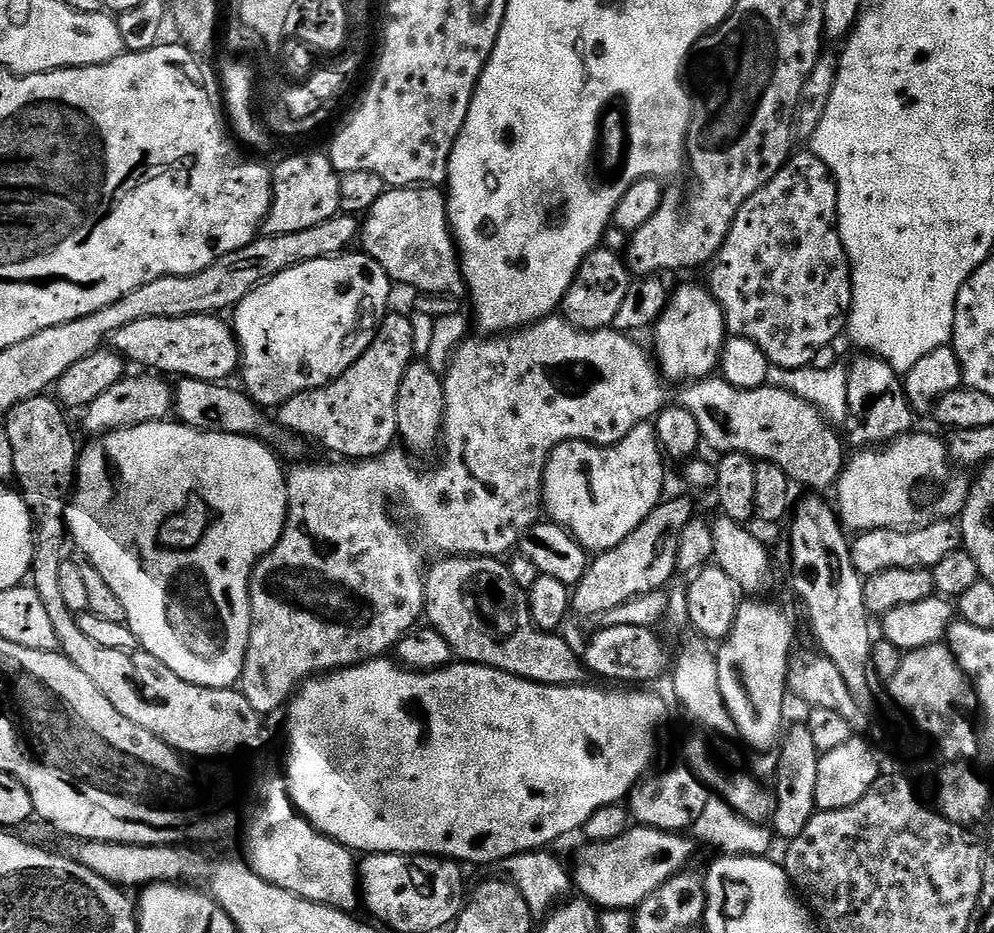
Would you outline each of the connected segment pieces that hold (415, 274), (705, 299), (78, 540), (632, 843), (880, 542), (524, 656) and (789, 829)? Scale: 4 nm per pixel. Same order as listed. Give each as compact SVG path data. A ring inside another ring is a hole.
M439 187L388 188L363 217L358 240L361 245L364 243L363 255L374 258L374 262L378 262L378 266L382 266L382 270L386 270L388 277L397 285L405 284L416 294L449 298L465 295L464 269L460 266L460 254L448 222L448 202Z
M703 283L684 284L668 297L664 313L656 319L656 352L654 360L665 381L691 382L707 380L717 371L724 342L730 333L724 321L722 306Z
M163 420L139 424L133 428L119 428L89 440L92 441L85 448L83 445L79 453L76 487L68 502L66 519L71 543L76 543L84 551L83 555L91 560L98 574L106 578L110 590L118 594L118 599L122 601L122 607L126 610L127 626L134 630L139 647L154 654L154 658L158 658L162 666L170 666L170 670L174 670L178 678L194 682L194 686L230 688L239 685L252 625L248 583L257 562L270 550L274 550L274 546L282 538L284 523L288 517L288 481L285 469L280 469L281 461L277 453L267 443L251 436L200 432L197 428L179 422Z
M635 825L629 827L626 834L604 843L585 843L584 848L577 854L572 866L572 880L576 888L589 903L602 910L625 911L639 907L654 890L660 888L679 872L685 871L694 856L695 841L687 835L675 832L658 831L653 828Z
M955 519L939 520L921 528L879 528L861 532L851 541L852 561L861 577L873 576L882 570L895 568L927 568L931 570L942 558L961 551L964 535Z
M445 555L424 577L424 616L427 623L446 642L461 661L481 664L494 670L502 670L511 676L529 680L535 684L548 684L570 688L585 683L586 669L579 651L575 652L556 632L544 632L532 623L528 609L528 593L514 582L507 563L486 556Z
M800 722L790 728L783 737L784 750L776 764L774 807L770 817L771 831L779 839L781 836L784 842L798 838L798 834L806 830L806 822L810 822L810 818L818 810L814 802L814 790L818 787L818 762L822 755L814 746L814 737L810 734L807 723Z

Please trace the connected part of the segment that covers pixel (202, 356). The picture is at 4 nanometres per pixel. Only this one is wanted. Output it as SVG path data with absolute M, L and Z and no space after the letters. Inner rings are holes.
M219 315L210 316L187 316L186 318L142 318L142 322L130 322L130 326L122 326L122 330L112 333L110 337L110 347L112 351L117 352L119 356L124 357L125 361L141 364L141 369L151 370L156 374L163 374L168 378L183 378L186 380L215 380L217 382L227 381L227 376L237 375L240 363L240 343L236 340L236 333L227 319L221 318Z

